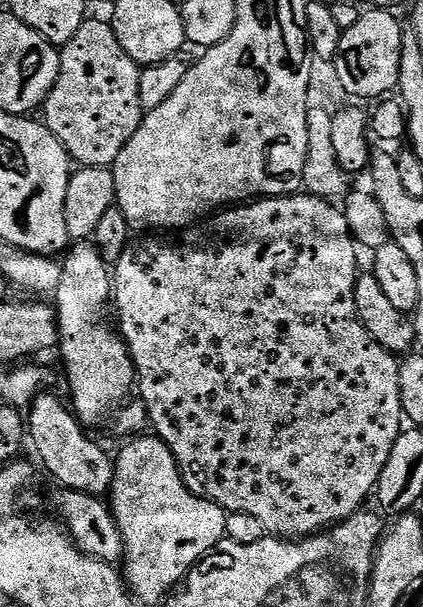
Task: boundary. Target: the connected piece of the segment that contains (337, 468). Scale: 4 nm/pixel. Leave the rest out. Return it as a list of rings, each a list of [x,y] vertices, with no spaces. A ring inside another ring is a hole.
[[[296,193],[231,205],[178,233],[166,237],[151,233],[148,239],[132,238],[125,253],[113,265],[113,307],[119,310],[117,330],[135,363],[137,395],[147,406],[147,418],[154,434],[173,453],[185,485],[194,495],[210,499],[228,513],[236,511],[258,517],[268,536],[292,541],[342,523],[360,510],[367,498],[372,498],[381,469],[385,469],[385,461],[389,461],[389,453],[393,453],[393,445],[405,423],[400,360],[385,350],[359,320],[355,280],[361,274],[360,252],[342,210],[333,204],[317,195]]]

